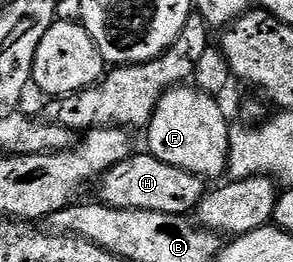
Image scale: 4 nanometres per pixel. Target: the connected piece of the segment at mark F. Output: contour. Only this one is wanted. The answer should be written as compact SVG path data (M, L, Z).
M179 86L171 88L160 98L156 110L152 114L148 127L145 129L146 144L149 155L160 158L168 166L176 166L180 170L188 170L194 176L201 176L207 181L217 176L227 175L229 162L229 128L231 121L226 120L226 112L218 105L219 101L206 92L193 86Z

